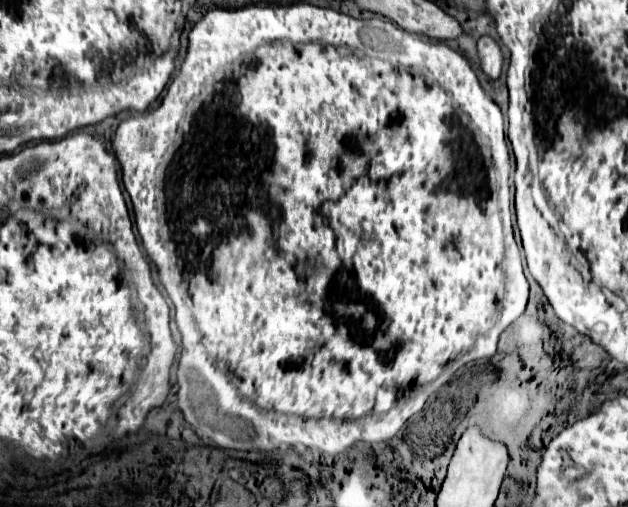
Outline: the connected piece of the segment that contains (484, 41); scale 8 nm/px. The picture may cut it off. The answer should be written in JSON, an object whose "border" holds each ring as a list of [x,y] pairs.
{"border":[[[482,36],[476,44],[478,48],[478,62],[480,62],[480,68],[482,72],[496,80],[502,72],[502,52],[500,52],[500,46],[490,38],[490,36]]]}

